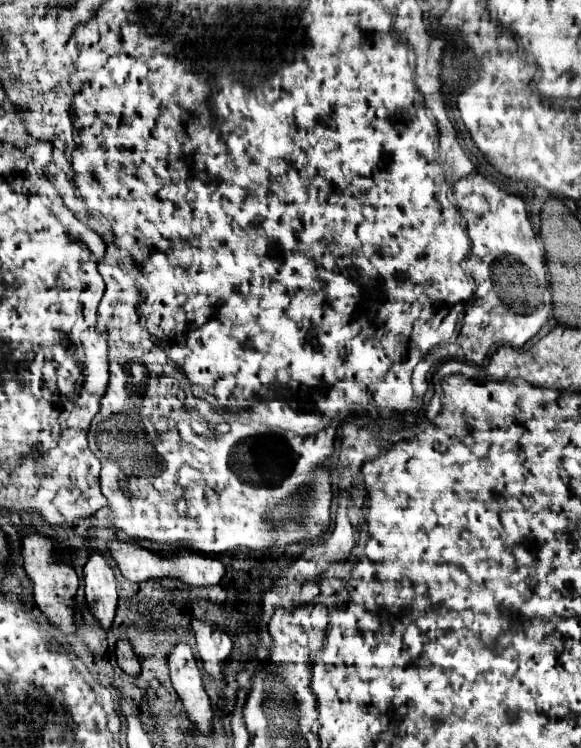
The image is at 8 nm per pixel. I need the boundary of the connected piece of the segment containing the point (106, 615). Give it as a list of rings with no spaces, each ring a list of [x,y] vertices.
[[[90,551],[90,557],[84,565],[84,585],[90,611],[104,627],[110,627],[118,603],[116,577],[114,571],[108,569],[108,563],[104,561],[104,555],[100,551]]]

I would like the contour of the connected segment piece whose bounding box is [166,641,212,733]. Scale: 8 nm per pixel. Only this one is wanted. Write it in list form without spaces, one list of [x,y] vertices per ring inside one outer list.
[[[176,643],[174,649],[166,657],[172,685],[176,693],[180,695],[184,709],[188,713],[188,719],[202,731],[212,731],[212,711],[210,711],[210,699],[202,687],[202,671],[198,667],[196,657],[192,655],[190,645]]]

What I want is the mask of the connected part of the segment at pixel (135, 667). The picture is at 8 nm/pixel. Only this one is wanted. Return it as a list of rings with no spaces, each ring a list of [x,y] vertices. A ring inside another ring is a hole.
[[[118,639],[116,657],[118,657],[118,665],[120,665],[122,671],[126,671],[128,675],[138,675],[140,673],[140,659],[136,657],[128,639]]]

